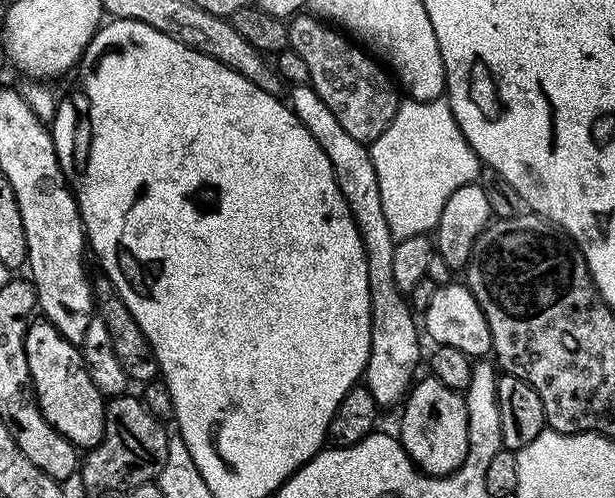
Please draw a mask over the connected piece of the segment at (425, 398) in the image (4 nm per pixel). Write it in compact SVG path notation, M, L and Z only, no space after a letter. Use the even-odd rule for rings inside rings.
M424 376L410 388L402 406L403 415L398 438L410 459L424 474L440 477L457 471L463 465L469 448L469 422L465 396L460 391L447 389L447 385L434 378Z

